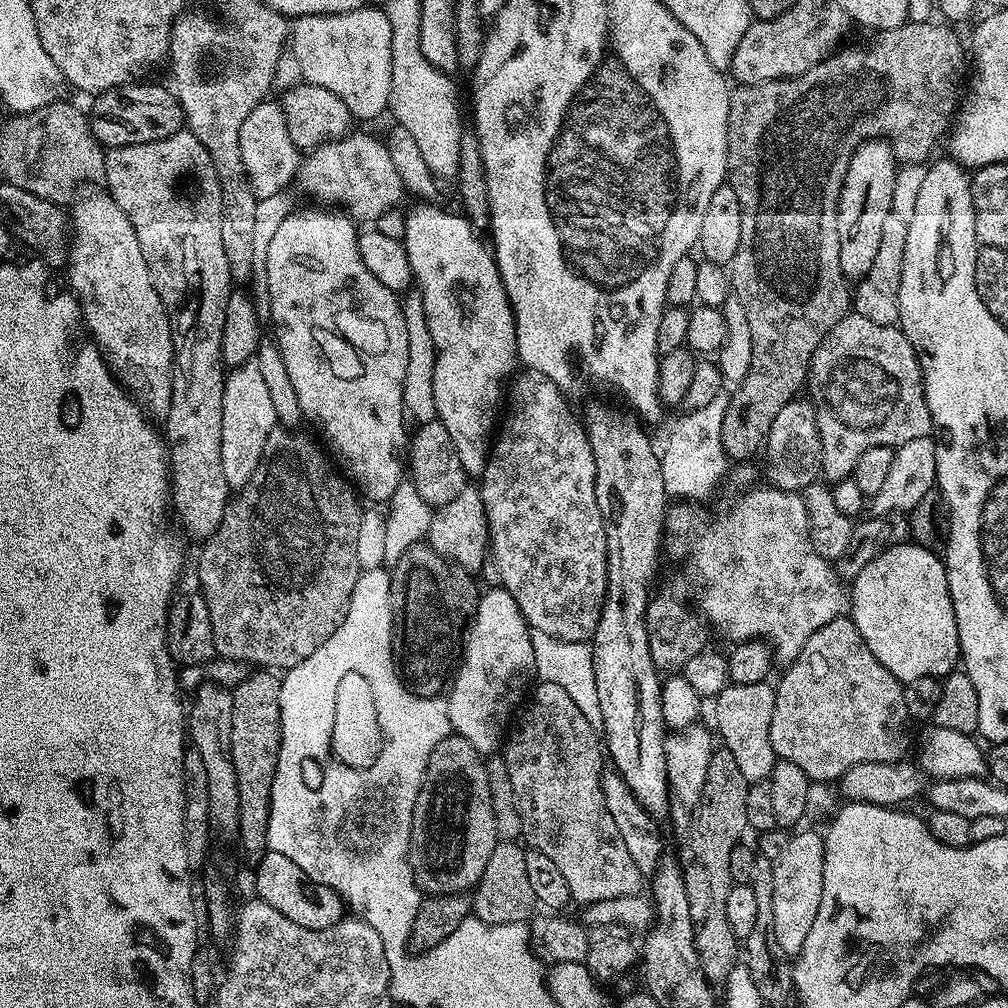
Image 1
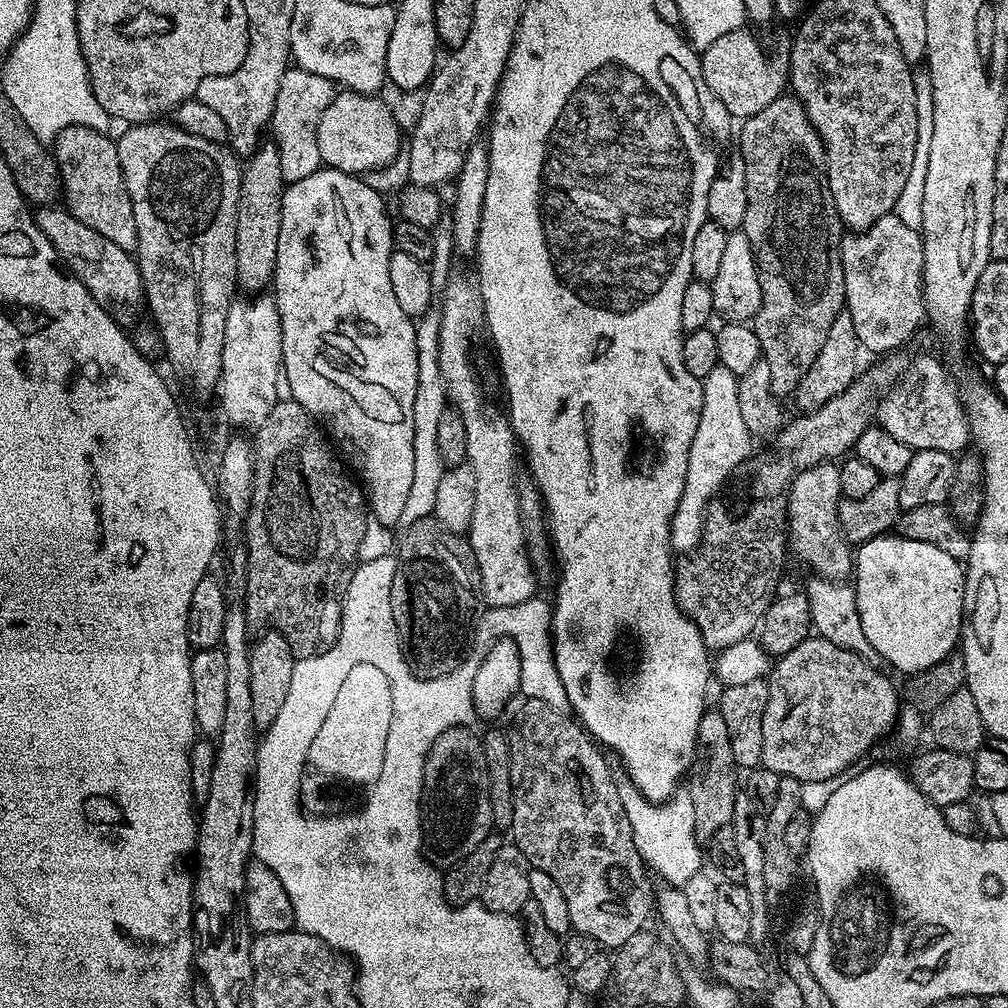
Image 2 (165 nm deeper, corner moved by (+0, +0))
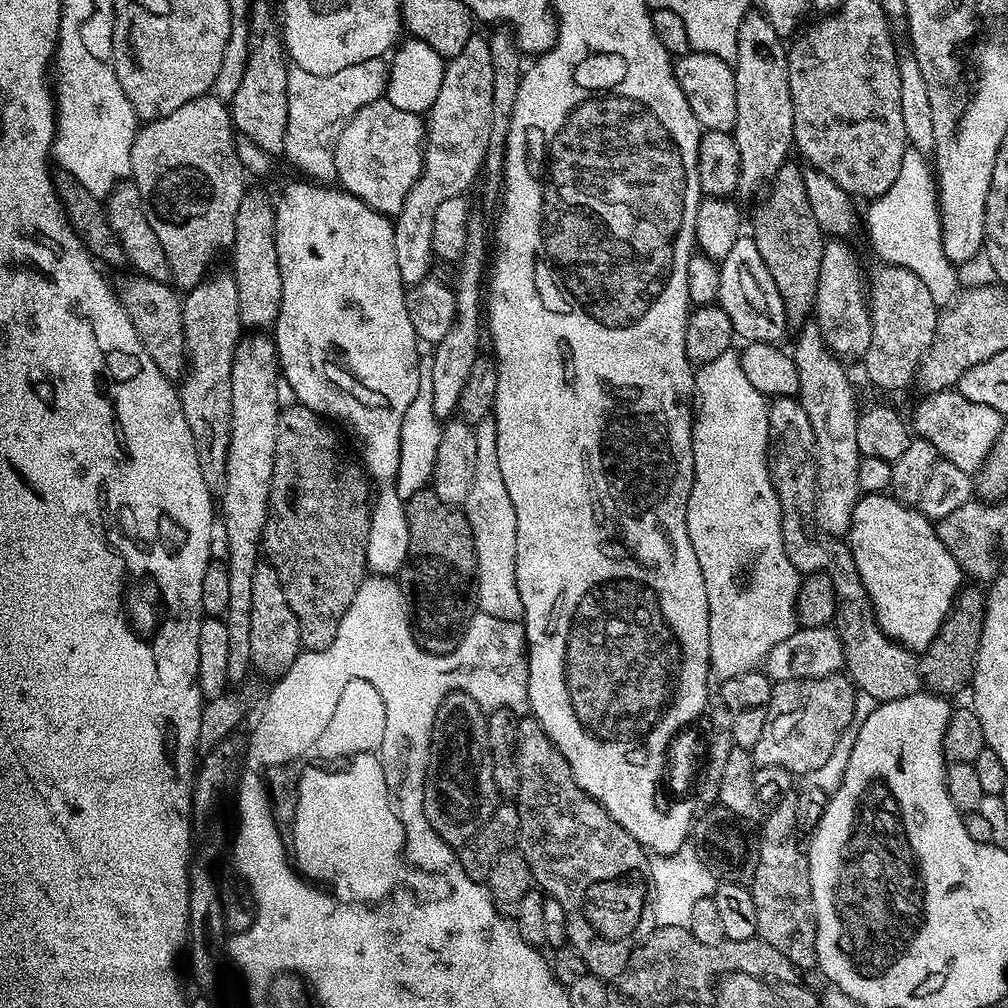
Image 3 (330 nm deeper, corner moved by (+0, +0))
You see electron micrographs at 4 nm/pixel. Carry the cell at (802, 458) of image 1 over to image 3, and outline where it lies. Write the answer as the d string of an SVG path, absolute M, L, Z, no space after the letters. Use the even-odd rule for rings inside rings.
M832 238L824 245L814 320L824 333L824 342L833 356L848 361L855 356L862 358L866 350L870 350L872 315L868 309L866 272L860 269L855 250L843 239Z

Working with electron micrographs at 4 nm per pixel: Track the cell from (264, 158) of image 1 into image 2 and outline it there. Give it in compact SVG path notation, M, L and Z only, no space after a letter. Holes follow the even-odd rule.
M292 66L284 73L274 102L270 133L272 132L271 139L278 150L278 158L282 161L285 181L301 180L322 167L318 154L318 122L326 106L332 104L337 91L337 85L332 81L301 68Z

